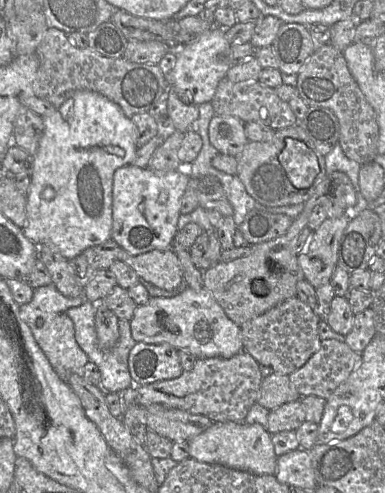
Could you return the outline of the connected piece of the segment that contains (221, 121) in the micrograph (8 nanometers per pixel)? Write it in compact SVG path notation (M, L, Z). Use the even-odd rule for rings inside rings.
M216 114L208 127L210 143L220 154L238 156L249 142L244 124L233 116Z

